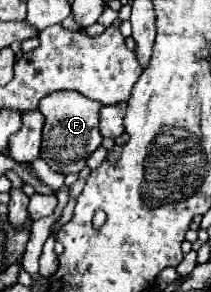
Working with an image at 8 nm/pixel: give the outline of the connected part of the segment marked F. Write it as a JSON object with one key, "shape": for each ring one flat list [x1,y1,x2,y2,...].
{"shape":[[56,91,42,99,40,111,46,117,44,133,42,133,42,153,40,157,48,163,48,167,56,173,78,173,84,169,86,159,100,147,102,135,98,131,98,113,100,103,86,99,80,93,72,91]]}

